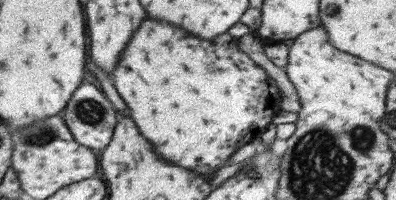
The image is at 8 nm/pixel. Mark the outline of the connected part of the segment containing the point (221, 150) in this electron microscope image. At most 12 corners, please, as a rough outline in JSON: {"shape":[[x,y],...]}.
{"shape":[[141,23],[115,89],[161,161],[208,181],[280,111],[219,35]]}

